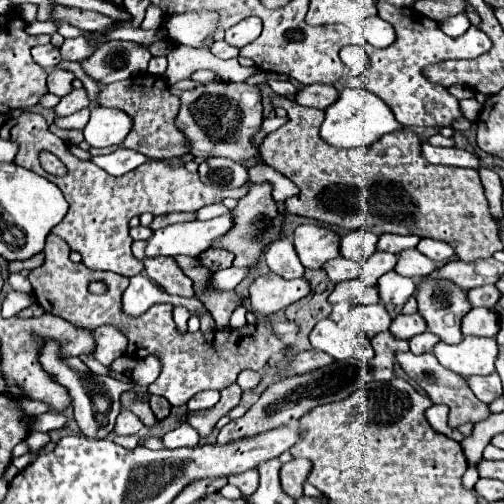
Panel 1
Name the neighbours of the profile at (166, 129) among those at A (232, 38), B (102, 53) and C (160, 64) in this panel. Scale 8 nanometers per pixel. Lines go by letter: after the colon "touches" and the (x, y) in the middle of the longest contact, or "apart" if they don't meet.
A: apart
B: touches (125, 79)
C: touches (154, 75)

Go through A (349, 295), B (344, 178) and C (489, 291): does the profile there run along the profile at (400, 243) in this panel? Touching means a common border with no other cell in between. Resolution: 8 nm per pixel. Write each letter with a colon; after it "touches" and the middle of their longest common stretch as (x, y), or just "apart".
A: apart
B: touches (401, 234)
C: apart

